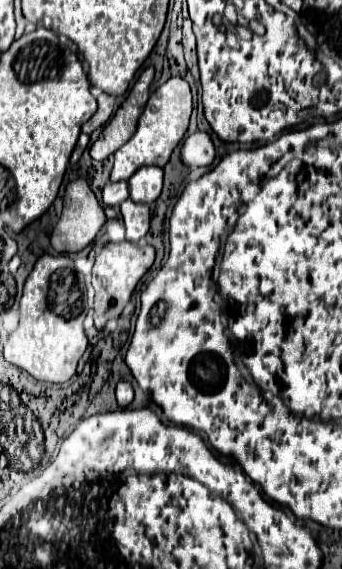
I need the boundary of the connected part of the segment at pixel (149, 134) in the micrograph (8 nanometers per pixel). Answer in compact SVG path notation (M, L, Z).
M170 78L158 90L150 94L150 100L140 116L136 134L114 154L114 168L110 174L112 182L128 180L140 166L160 166L164 168L170 160L172 150L182 142L192 112L192 92L184 78Z

